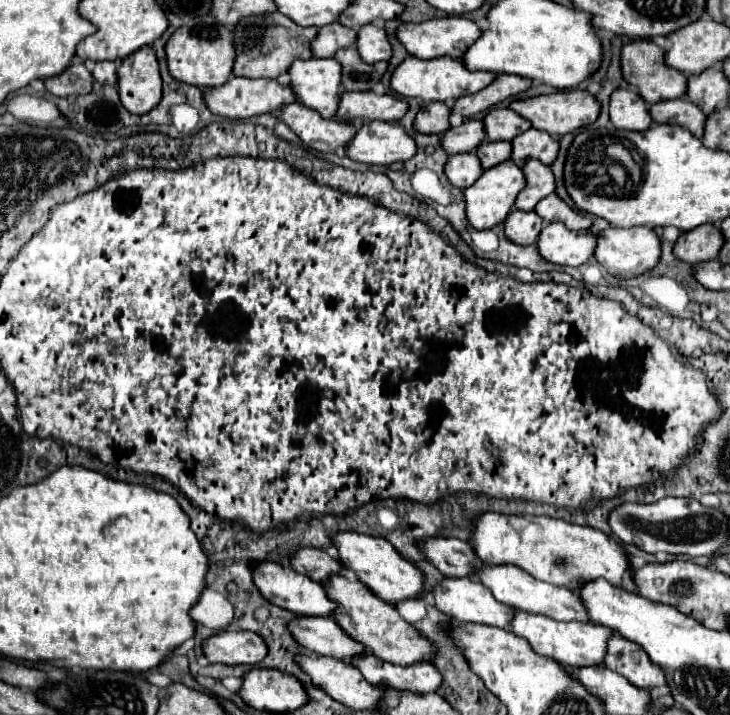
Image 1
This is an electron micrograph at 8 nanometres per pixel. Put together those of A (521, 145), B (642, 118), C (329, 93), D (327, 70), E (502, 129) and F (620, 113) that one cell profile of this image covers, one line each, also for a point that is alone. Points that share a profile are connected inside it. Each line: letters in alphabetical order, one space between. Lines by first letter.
A
B F
C D
E

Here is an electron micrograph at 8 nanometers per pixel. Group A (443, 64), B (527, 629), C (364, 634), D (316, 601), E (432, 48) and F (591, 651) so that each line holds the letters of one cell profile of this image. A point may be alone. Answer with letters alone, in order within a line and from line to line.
A
B F
C
D
E

